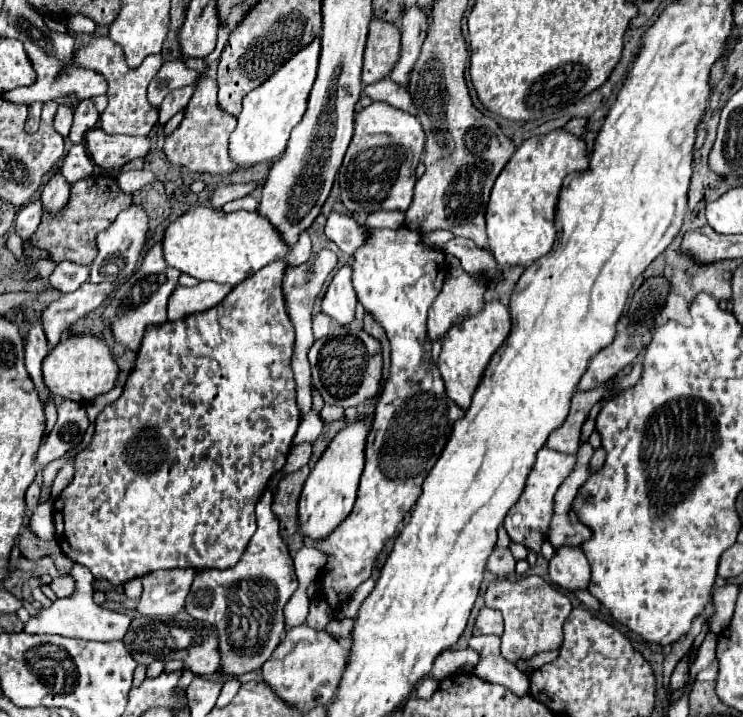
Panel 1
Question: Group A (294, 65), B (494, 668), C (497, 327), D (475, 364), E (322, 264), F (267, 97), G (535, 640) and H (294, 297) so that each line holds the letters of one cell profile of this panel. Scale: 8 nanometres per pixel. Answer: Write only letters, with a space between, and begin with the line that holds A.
A F
B
C D
E H
G

